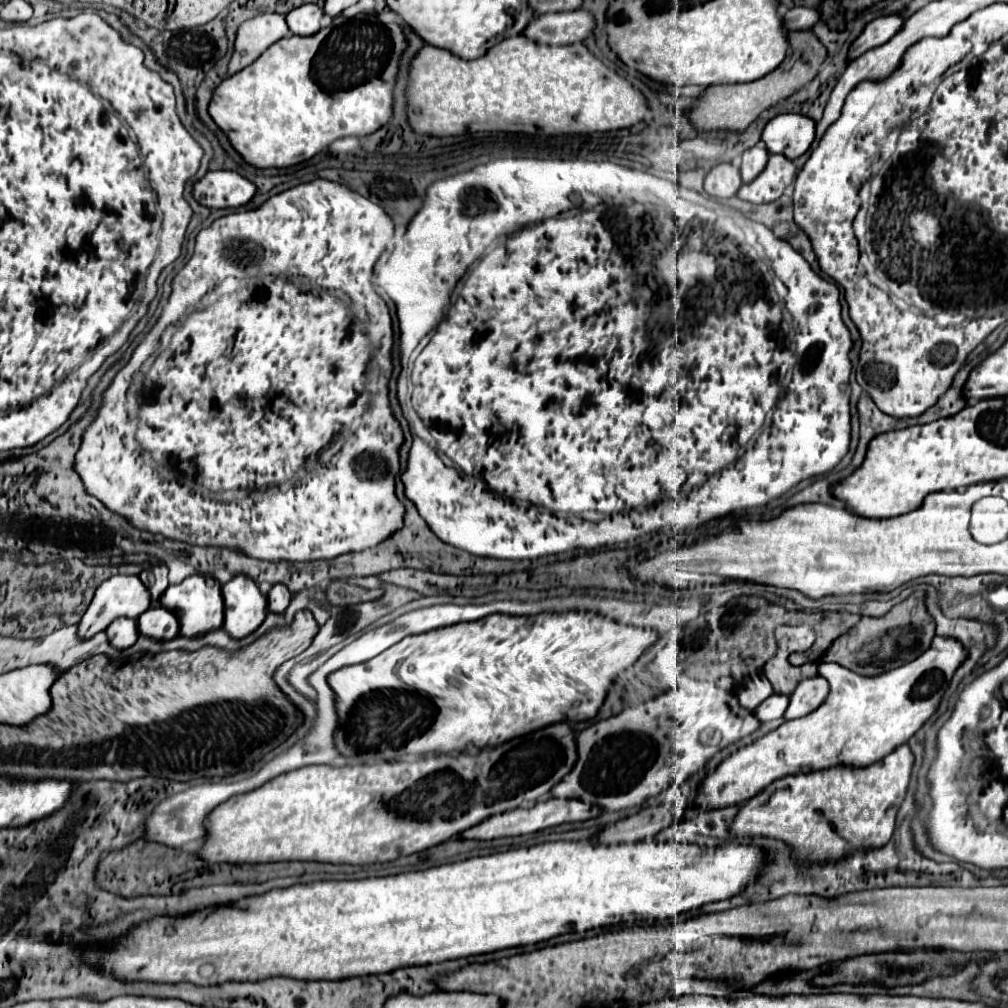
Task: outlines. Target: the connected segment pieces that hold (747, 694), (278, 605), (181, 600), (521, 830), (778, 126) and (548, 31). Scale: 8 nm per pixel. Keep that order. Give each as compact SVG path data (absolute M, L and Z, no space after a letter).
M764 674L754 676L748 684L744 684L738 692L738 702L740 706L744 706L746 710L754 710L760 702L764 702L768 696L772 696L774 690L768 682L768 678Z
M284 584L272 586L272 590L268 594L268 610L276 612L276 614L284 614L290 604L290 598L292 598L292 594Z
M192 574L188 578L184 578L180 584L168 586L168 590L162 594L160 598L160 606L166 610L172 610L172 614L178 618L180 622L180 634L194 638L194 636L202 636L206 632L218 630L224 624L224 600L222 600L222 586L216 578L212 576L200 576L200 574Z
M550 798L546 802L538 802L532 808L516 808L508 810L504 814L494 814L494 818L486 818L486 822L480 822L478 826L472 826L470 830L464 830L460 838L468 840L492 840L492 838L504 838L504 836L522 836L522 834L532 834L550 826L558 826L564 822L582 822L588 818L594 818L600 814L600 808L582 804L580 800L560 800L560 798Z
M780 114L766 124L762 142L770 154L782 154L790 160L796 160L814 142L814 126L816 122L808 116Z
M586 10L536 14L522 34L538 44L564 46L582 42L594 30L594 18Z

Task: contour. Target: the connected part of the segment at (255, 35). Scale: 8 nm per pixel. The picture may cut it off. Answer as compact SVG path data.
M260 14L240 24L236 30L234 54L228 62L228 74L236 74L254 62L268 46L292 34L282 14Z

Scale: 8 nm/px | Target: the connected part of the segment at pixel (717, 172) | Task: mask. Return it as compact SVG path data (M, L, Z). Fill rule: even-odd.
M718 164L718 166L714 166L706 174L706 180L704 180L706 194L710 194L714 198L720 198L720 200L736 196L740 186L742 186L740 170L736 166L732 166L732 164Z

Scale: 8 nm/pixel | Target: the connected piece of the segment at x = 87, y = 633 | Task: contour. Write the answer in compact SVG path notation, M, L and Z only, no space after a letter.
M112 576L106 582L102 582L94 594L94 600L90 602L86 614L82 616L82 620L78 622L78 638L80 640L88 640L94 634L106 630L116 618L132 618L138 620L138 616L148 610L152 606L150 602L150 594L146 590L146 586L140 582L138 576Z

